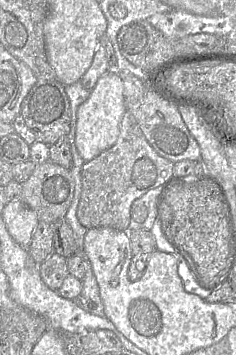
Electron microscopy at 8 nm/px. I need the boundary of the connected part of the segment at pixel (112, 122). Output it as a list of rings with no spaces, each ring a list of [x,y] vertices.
[[[110,70],[99,78],[89,98],[77,110],[75,145],[85,162],[94,159],[116,143],[120,123],[126,111],[123,81],[118,71]]]

